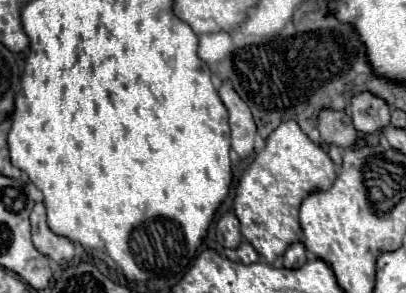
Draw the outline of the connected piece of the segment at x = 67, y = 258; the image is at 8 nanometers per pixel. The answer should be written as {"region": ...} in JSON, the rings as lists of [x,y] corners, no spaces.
{"region":[[[39,202],[35,204],[31,212],[31,232],[33,232],[33,244],[35,248],[49,260],[55,260],[57,264],[69,264],[75,256],[75,246],[49,230],[47,218],[45,218],[45,206]]]}

